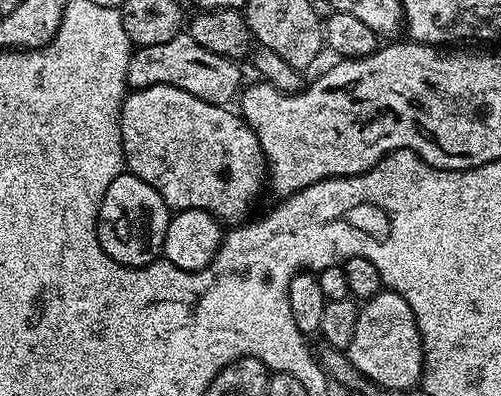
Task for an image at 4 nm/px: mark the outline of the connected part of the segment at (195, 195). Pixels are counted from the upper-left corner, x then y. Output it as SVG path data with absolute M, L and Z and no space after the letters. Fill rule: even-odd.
M158 84L157 86L136 88L128 91L127 95L123 98L121 114L119 115L121 142L123 143L123 162L126 171L132 176L141 178L149 186L153 186L153 190L157 190L157 194L161 194L161 198L166 202L168 209L180 212L190 208L193 210L205 210L210 216L215 217L220 222L226 222L226 220L235 220L231 222L246 221L252 215L252 213L250 214L251 207L254 206L255 199L259 196L259 191L265 188L265 161L261 146L257 142L257 134L253 134L253 130L244 122L242 115L238 111L232 110L230 112L231 110L230 107L221 104L210 104L201 98L193 98L193 94L168 84Z

